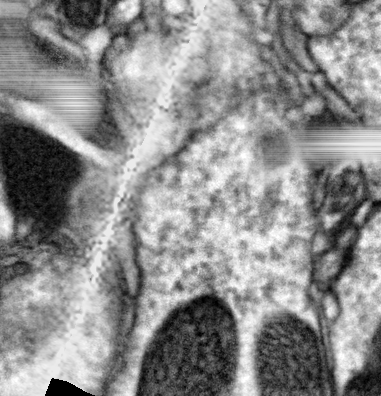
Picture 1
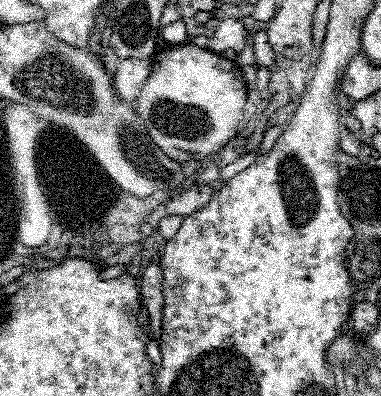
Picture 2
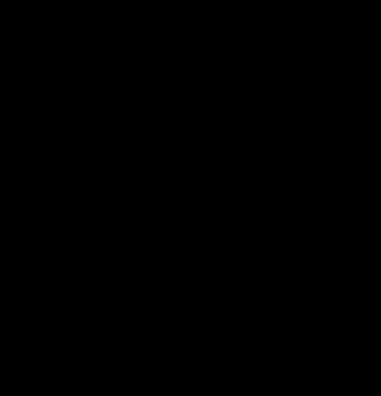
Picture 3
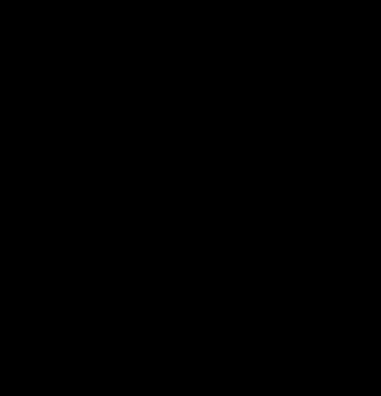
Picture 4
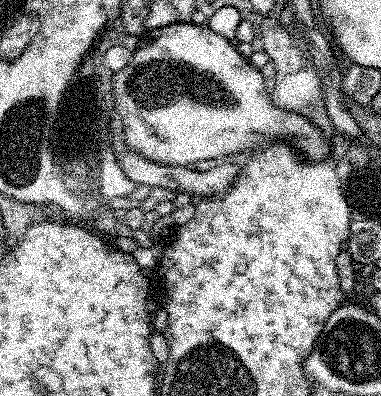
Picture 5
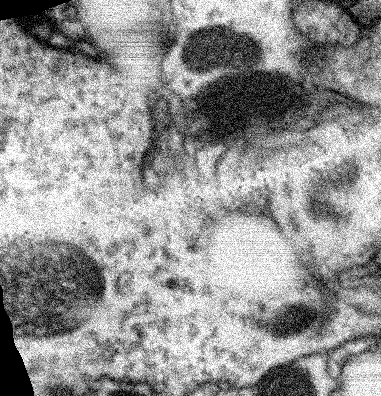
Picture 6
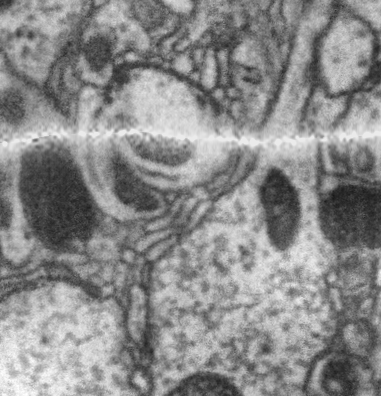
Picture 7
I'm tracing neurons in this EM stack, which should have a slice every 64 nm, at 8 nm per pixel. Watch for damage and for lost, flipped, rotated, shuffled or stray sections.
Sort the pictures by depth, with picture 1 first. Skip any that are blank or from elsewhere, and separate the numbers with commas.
1, 2, 7, 6, 5

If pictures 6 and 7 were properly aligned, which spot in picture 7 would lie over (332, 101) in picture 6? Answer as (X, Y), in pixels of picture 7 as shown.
(53, 91)

